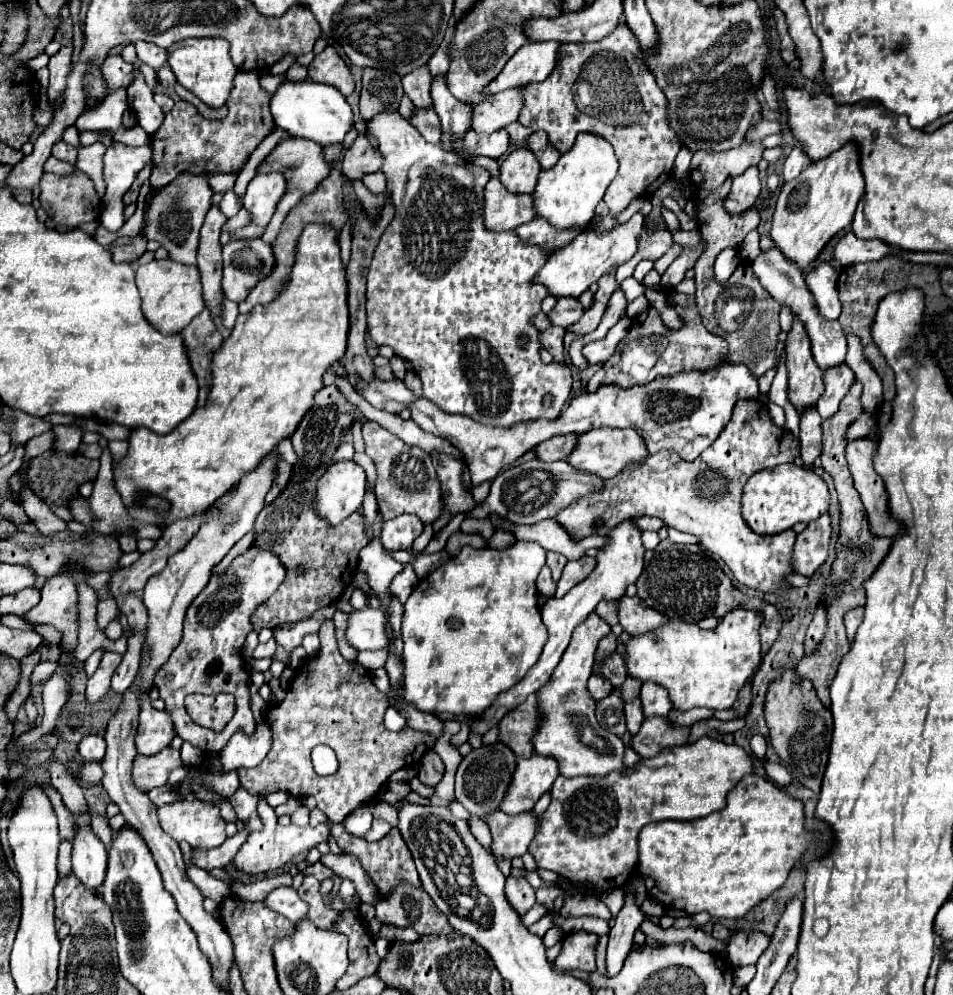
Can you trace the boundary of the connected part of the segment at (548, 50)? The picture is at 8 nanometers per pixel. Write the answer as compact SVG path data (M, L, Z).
M524 44L518 48L518 52L508 60L508 64L502 68L502 72L492 80L482 94L484 96L494 96L502 90L508 88L520 88L532 82L546 80L550 72L556 66L556 56L558 56L558 46L560 44Z

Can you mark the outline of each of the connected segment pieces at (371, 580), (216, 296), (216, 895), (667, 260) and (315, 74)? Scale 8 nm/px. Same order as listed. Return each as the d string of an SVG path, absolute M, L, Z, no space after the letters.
M372 537L370 546L366 546L360 551L358 567L368 576L368 586L380 600L380 610L386 616L386 636L388 636L388 648L394 640L392 624L388 622L388 610L390 610L390 600L392 600L392 590L390 584L398 572L404 570L404 564L396 562L392 556L384 554L379 537Z
M212 206L204 218L202 230L200 230L200 248L198 248L198 270L202 278L202 288L204 288L204 300L206 308L210 308L214 322L220 326L220 300L222 288L222 246L218 242L220 238L220 228L226 222L226 216L220 212L218 206Z
M192 865L186 868L186 873L188 879L198 887L202 895L217 902L217 905L231 894L231 889L225 882L212 877L206 870Z
M670 248L660 260L654 262L654 270L656 270L658 274L664 274L664 270L666 270L666 268L672 264L672 260L676 258L676 252L680 252L680 248Z
M328 46L322 54L318 54L312 60L312 64L308 66L308 78L312 82L330 84L330 86L338 88L344 96L350 96L354 92L352 72L332 46Z

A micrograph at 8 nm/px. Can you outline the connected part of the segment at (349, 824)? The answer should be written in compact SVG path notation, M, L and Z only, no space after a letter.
M362 806L346 817L343 821L345 830L355 836L362 837L370 829L373 816L369 808Z

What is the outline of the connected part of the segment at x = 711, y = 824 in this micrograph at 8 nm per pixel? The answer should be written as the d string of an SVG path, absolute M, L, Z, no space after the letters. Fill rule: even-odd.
M756 774L744 776L726 796L726 808L706 818L678 822L652 822L638 834L636 874L644 880L648 896L678 912L708 912L712 918L742 918L758 902L778 890L792 866L802 858L812 834L804 830L804 808L772 780Z

